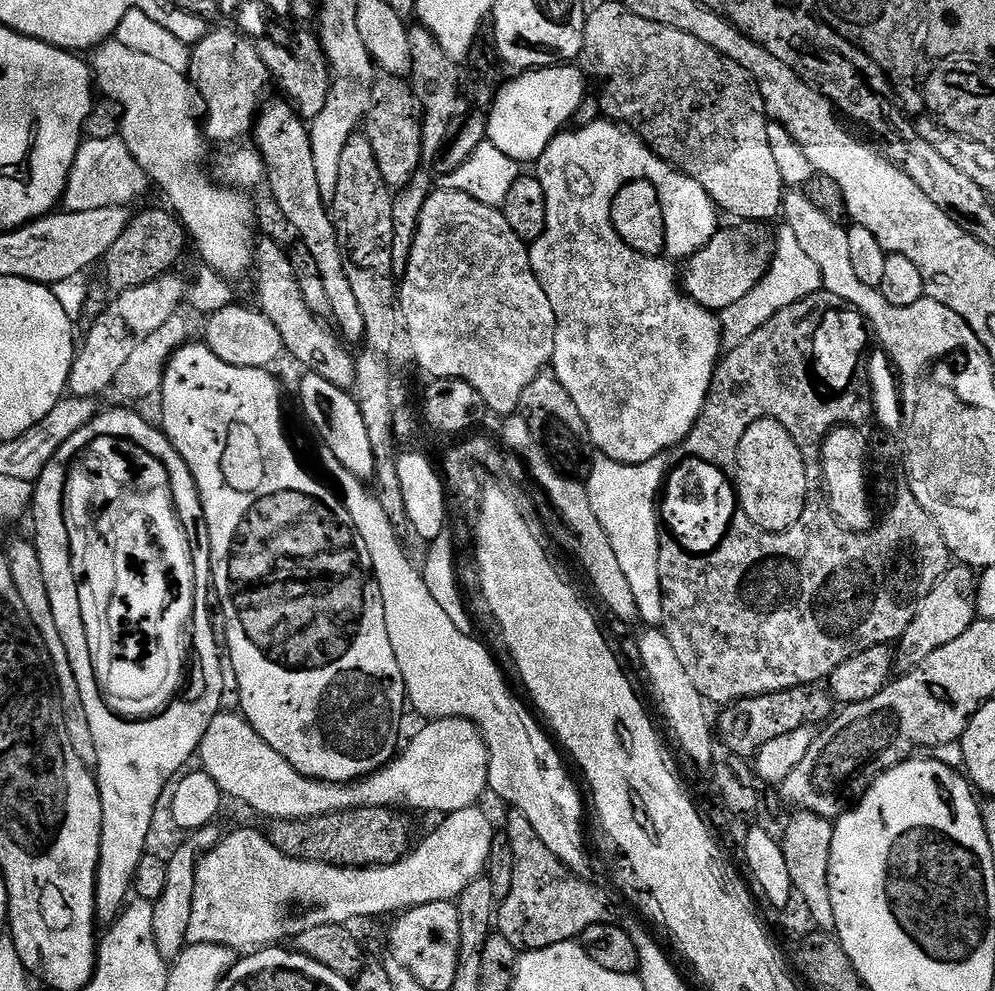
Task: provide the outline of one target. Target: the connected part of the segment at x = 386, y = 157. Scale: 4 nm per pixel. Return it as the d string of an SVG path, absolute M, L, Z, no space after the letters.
M379 75L376 79L374 90L371 94L371 105L368 115L364 119L364 135L374 149L374 156L378 161L378 170L388 186L399 190L412 180L413 174L421 169L423 152L421 150L421 125L419 122L418 105L412 92L411 83L400 76Z

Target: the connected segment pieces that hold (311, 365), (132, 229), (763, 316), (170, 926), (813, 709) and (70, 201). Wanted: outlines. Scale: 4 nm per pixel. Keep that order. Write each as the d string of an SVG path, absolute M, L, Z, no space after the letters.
M264 240L254 248L254 277L260 291L260 310L272 321L283 340L285 353L289 354L307 371L314 372L344 391L351 391L356 384L355 357L343 341L315 316L307 306L298 282L294 278L291 255L272 240Z
M150 208L137 217L135 215L122 232L122 238L110 246L108 255L102 261L102 269L108 275L108 284L113 288L113 293L134 290L154 278L171 273L184 252L184 240L186 244L184 225L171 211Z
M786 226L781 227L781 232L776 236L776 252L771 253L770 263L764 277L746 294L746 298L738 298L734 306L726 306L726 310L718 313L720 327L722 329L722 348L724 352L734 350L734 346L742 346L754 330L762 330L774 314L786 310L786 306L794 306L802 298L810 298L810 294L821 291L822 270L818 270L818 265L807 256L806 250L798 243L798 238L794 235L794 230Z
M213 822L205 828L195 829L185 844L176 848L173 856L167 857L166 891L162 898L154 902L154 942L158 942L158 954L164 961L175 962L184 953L188 944L188 931L190 930L190 910L194 910L194 882L196 881L196 866L201 856L210 849L215 848L222 839L219 823Z
M820 686L791 688L785 692L740 700L727 705L721 712L724 713L720 716L720 728L718 724L719 743L725 744L734 754L752 758L758 750L762 750L762 746L766 746L766 742L774 742L774 738L782 738L782 734L790 734L811 724L820 726L831 720L834 701L831 692Z
M119 135L105 140L88 138L81 143L68 175L62 204L69 212L123 208L132 206L148 187L150 188L150 181L147 173L142 170L142 166L138 166L134 154L130 154L126 142Z

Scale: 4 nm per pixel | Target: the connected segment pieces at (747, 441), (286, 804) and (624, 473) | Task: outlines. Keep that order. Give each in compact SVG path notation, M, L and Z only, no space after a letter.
M774 418L760 419L747 427L736 451L734 483L740 508L764 532L785 532L801 520L809 501L806 454Z
M221 711L210 722L200 743L199 767L214 778L225 797L241 800L246 807L269 816L272 822L333 816L336 812L352 812L355 808L408 807L420 812L447 814L477 807L489 787L488 747L476 725L469 720L434 720L425 725L408 745L403 745L399 755L371 776L350 784L326 784L323 780L311 780L298 774L270 742L256 733L243 715Z
M597 455L586 473L590 506L594 506L594 514L598 522L602 522L602 530L606 530L610 546L614 546L614 555L618 557L618 563L626 573L626 582L630 582L639 619L644 619L643 623L648 626L660 626L664 623L662 590L658 578L658 497L670 471L670 464L666 461L664 456L655 456L644 464L620 464L609 456Z

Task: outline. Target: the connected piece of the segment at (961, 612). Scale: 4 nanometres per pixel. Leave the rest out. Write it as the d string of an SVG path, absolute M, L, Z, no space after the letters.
M952 566L949 567L948 573L936 583L934 590L926 594L926 602L918 606L918 614L914 614L914 622L910 622L910 626L894 648L896 668L901 673L918 667L922 662L926 662L926 658L930 658L930 654L934 654L934 650L946 646L946 642L954 642L954 638L962 638L962 634L970 630L970 626L978 618L977 583L978 576L973 569L967 566Z

